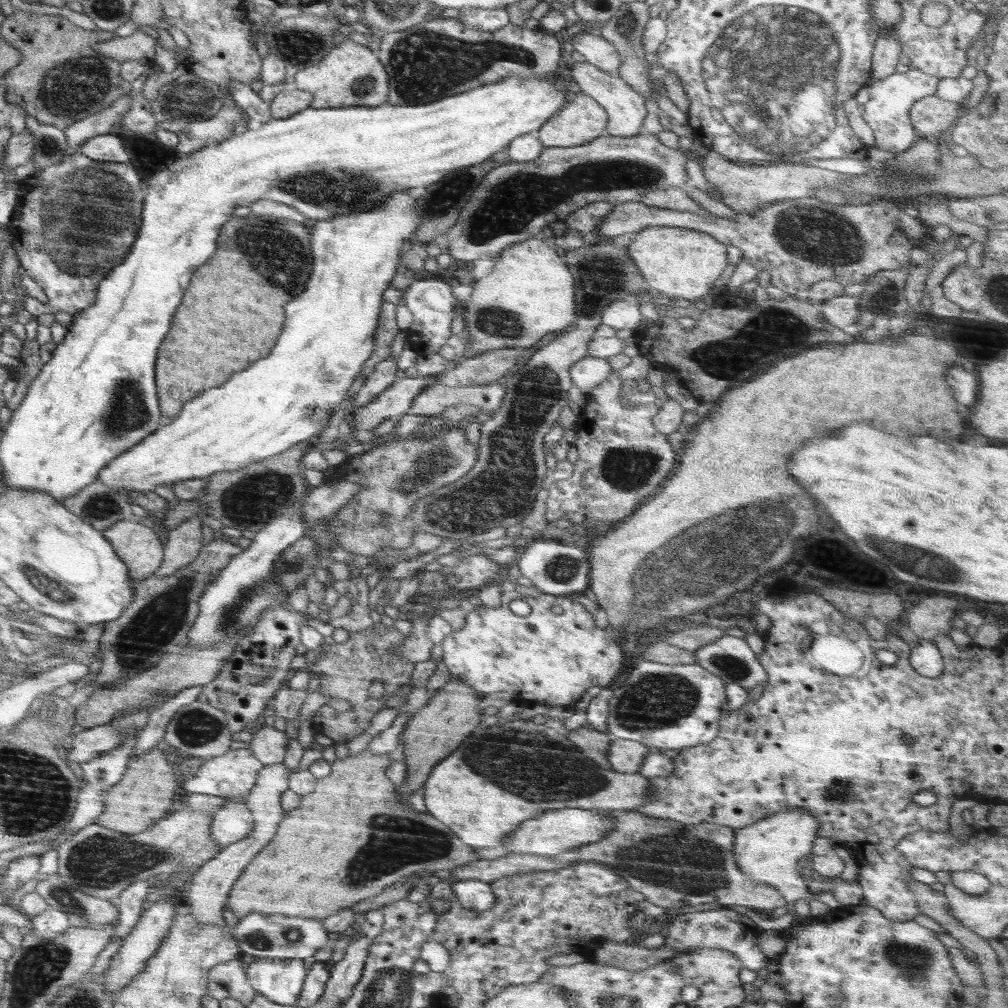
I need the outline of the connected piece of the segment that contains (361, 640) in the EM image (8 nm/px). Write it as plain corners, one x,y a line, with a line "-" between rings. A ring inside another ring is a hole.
392,627
385,633
377,633
370,629
349,634
349,638
342,643
324,645
316,662
307,668
308,672
318,675
320,684
318,692
325,698
342,698
352,704
350,710
337,711
332,706
323,705
311,718
313,732
324,734
337,743
348,743
358,736
371,724
372,717
382,710
386,699
407,690
410,678
414,670
411,662
398,658
382,659
386,650
399,647
405,639
405,635
-
373,681
380,681
385,694
380,700
376,700
369,693
369,686

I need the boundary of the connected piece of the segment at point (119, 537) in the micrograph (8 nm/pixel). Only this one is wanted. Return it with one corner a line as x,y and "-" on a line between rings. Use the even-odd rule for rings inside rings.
130,519
110,526
103,535
127,565
132,581
147,579
160,568
164,549
154,529

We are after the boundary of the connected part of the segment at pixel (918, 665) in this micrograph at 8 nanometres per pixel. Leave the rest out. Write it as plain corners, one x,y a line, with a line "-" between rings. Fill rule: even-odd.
919,638
919,645
911,649
909,663
914,671
928,678
936,678
944,671
944,661
939,648
924,638

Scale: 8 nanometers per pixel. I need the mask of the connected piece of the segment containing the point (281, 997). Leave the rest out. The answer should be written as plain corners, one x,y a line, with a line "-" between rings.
257,959
246,965
250,986
269,1001
294,1005
302,992
307,970
300,959

